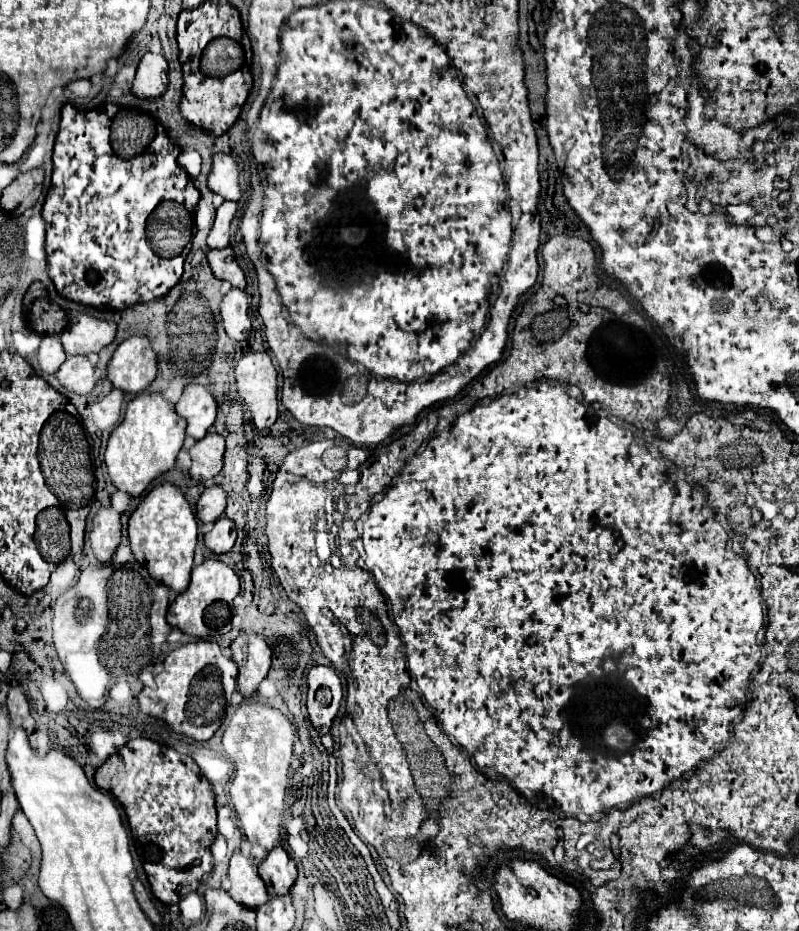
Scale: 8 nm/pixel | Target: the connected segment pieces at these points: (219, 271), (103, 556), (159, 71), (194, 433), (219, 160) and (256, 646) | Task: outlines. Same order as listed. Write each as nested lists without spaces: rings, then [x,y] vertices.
[[[233,248],[209,250],[207,260],[209,260],[209,266],[211,266],[213,274],[219,280],[231,282],[233,288],[245,288],[245,274],[243,274],[243,270],[239,268],[239,264],[233,258]]]
[[[101,508],[97,516],[93,518],[93,528],[91,528],[91,546],[95,552],[95,558],[101,564],[107,564],[121,544],[121,522],[119,522],[119,512],[113,508]]]
[[[145,54],[139,62],[131,94],[143,100],[159,98],[167,90],[167,62],[161,54]]]
[[[189,384],[175,406],[175,412],[187,422],[187,436],[195,440],[207,434],[207,430],[215,422],[215,410],[215,398],[205,386],[199,384]]]
[[[215,154],[211,176],[207,178],[207,186],[211,192],[223,196],[223,200],[237,202],[241,198],[237,162],[227,154]]]
[[[241,634],[231,644],[231,660],[239,668],[237,690],[247,700],[257,692],[269,672],[271,648],[259,634]]]

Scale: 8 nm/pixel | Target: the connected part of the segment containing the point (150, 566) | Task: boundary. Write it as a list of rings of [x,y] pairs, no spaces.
[[[169,482],[155,486],[131,514],[127,532],[135,560],[145,566],[159,584],[173,588],[177,594],[189,586],[197,544],[197,522],[189,502],[177,486]]]

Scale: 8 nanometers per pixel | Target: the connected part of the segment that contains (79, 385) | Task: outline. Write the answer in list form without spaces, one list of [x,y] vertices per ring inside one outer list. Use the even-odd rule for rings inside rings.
[[[67,356],[57,378],[63,388],[77,394],[89,394],[95,386],[95,368],[87,356]]]

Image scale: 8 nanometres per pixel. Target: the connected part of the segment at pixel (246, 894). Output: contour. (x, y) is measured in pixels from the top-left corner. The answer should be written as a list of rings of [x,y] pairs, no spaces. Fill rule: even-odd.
[[[235,852],[229,864],[231,878],[231,898],[247,908],[259,908],[269,900],[267,886],[257,874],[257,864],[251,858],[245,858],[241,852]]]

